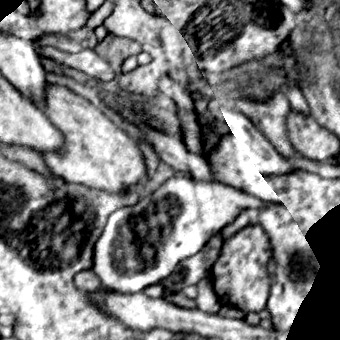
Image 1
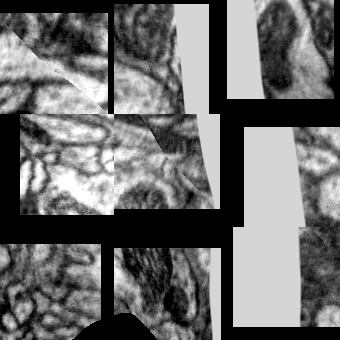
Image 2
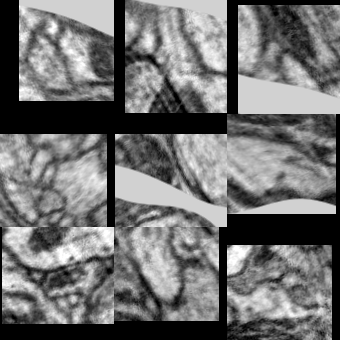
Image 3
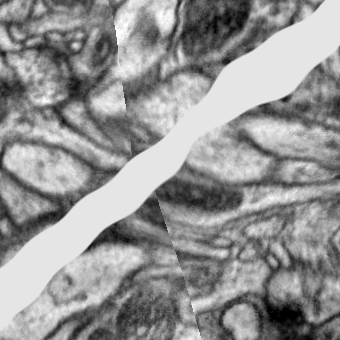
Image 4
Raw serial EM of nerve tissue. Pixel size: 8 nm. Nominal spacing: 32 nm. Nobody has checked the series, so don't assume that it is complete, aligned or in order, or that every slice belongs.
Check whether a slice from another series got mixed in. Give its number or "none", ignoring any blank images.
none

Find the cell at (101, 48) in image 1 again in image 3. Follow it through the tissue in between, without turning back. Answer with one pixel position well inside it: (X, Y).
(51, 204)

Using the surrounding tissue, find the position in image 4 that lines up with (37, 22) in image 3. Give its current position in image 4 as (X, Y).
(16, 218)

